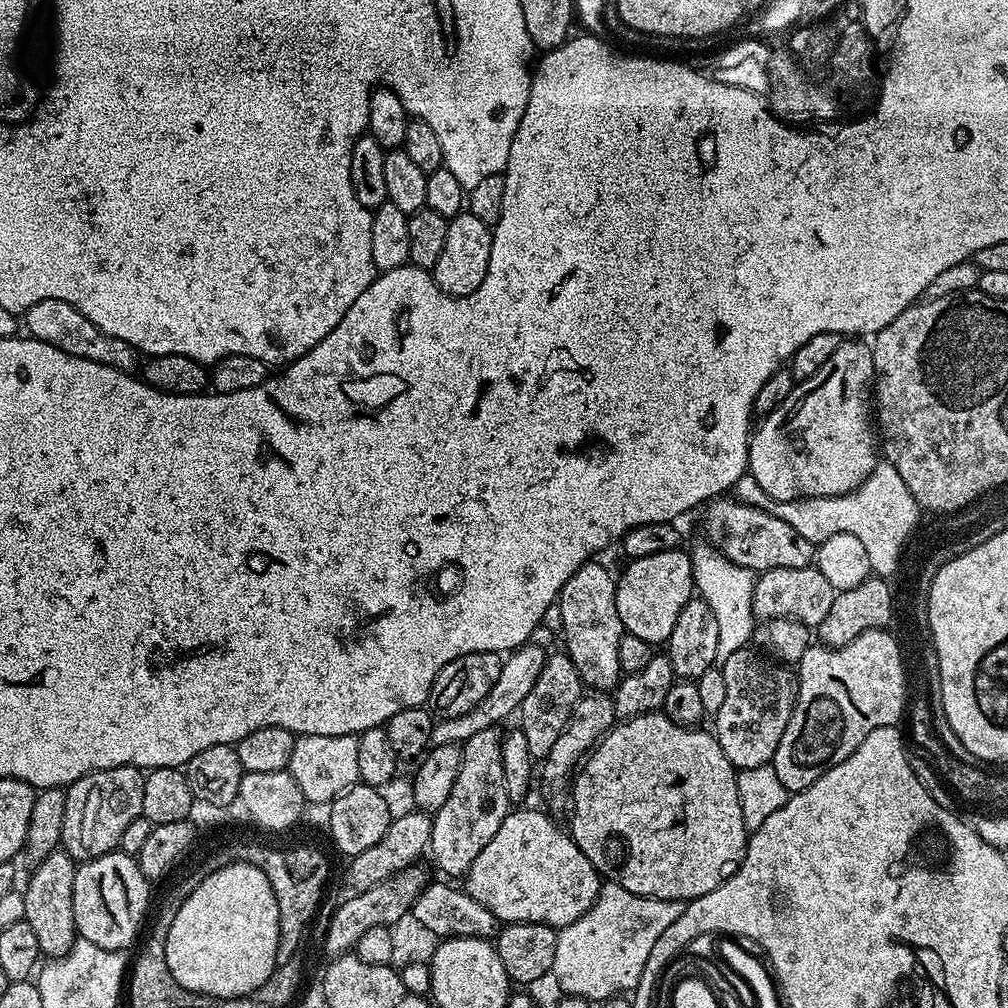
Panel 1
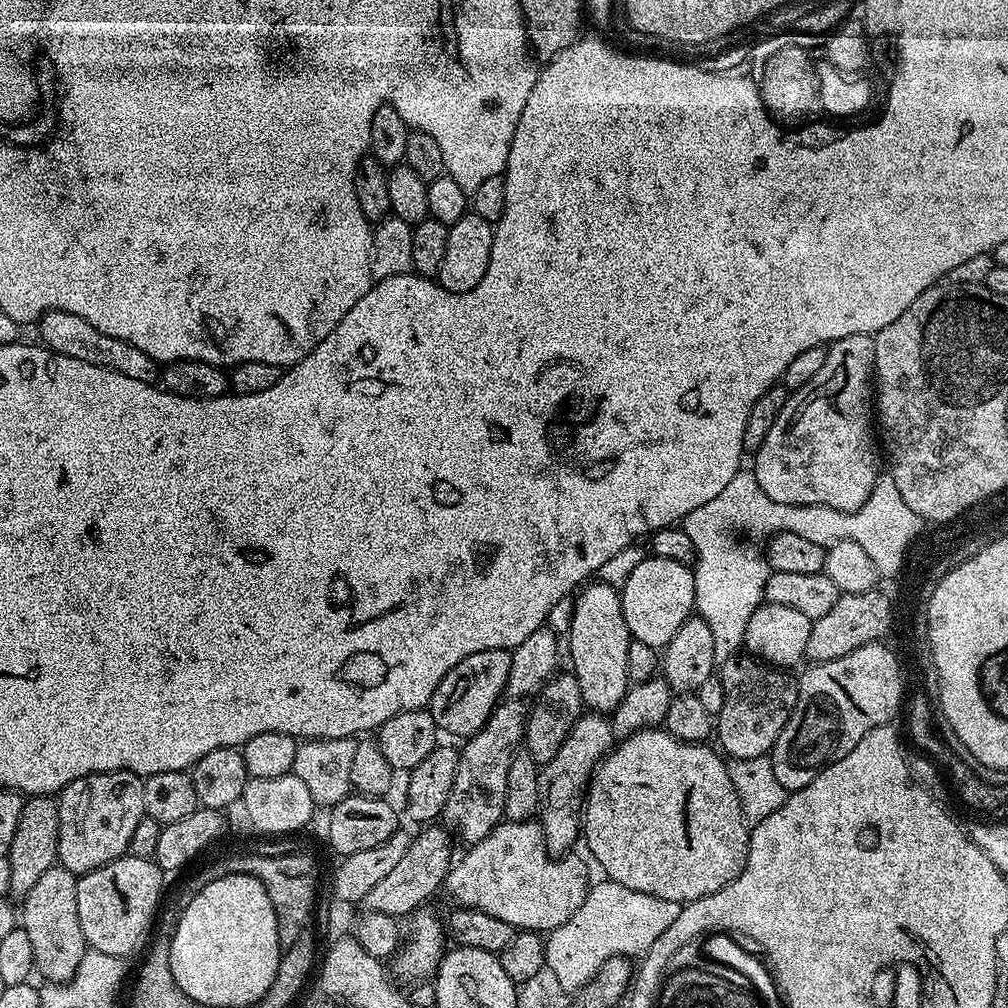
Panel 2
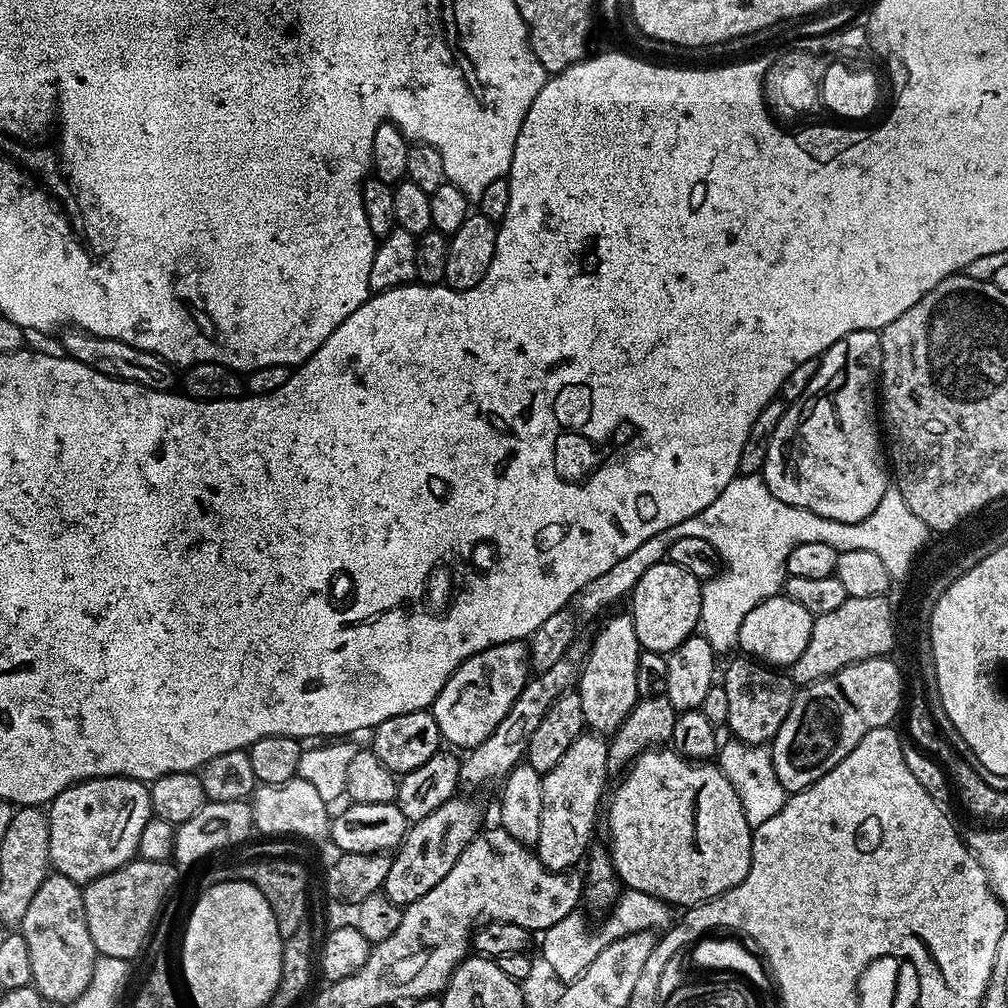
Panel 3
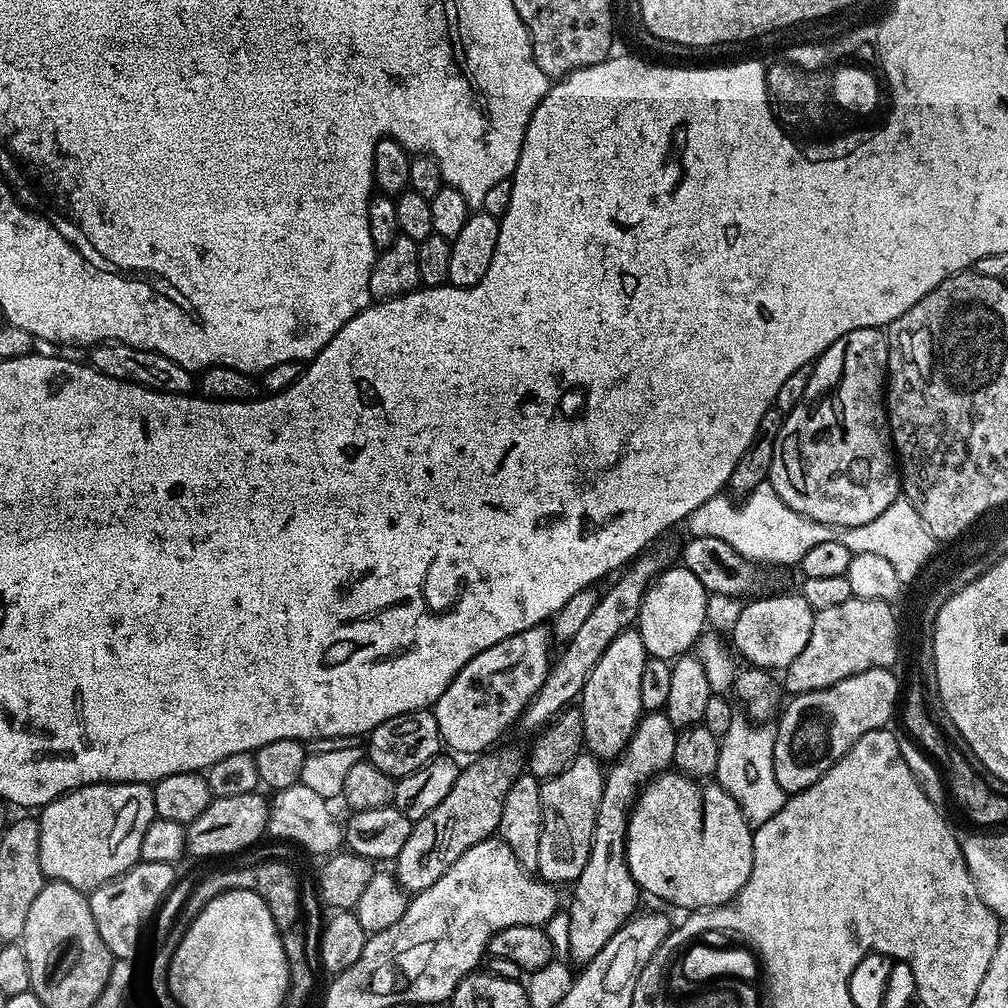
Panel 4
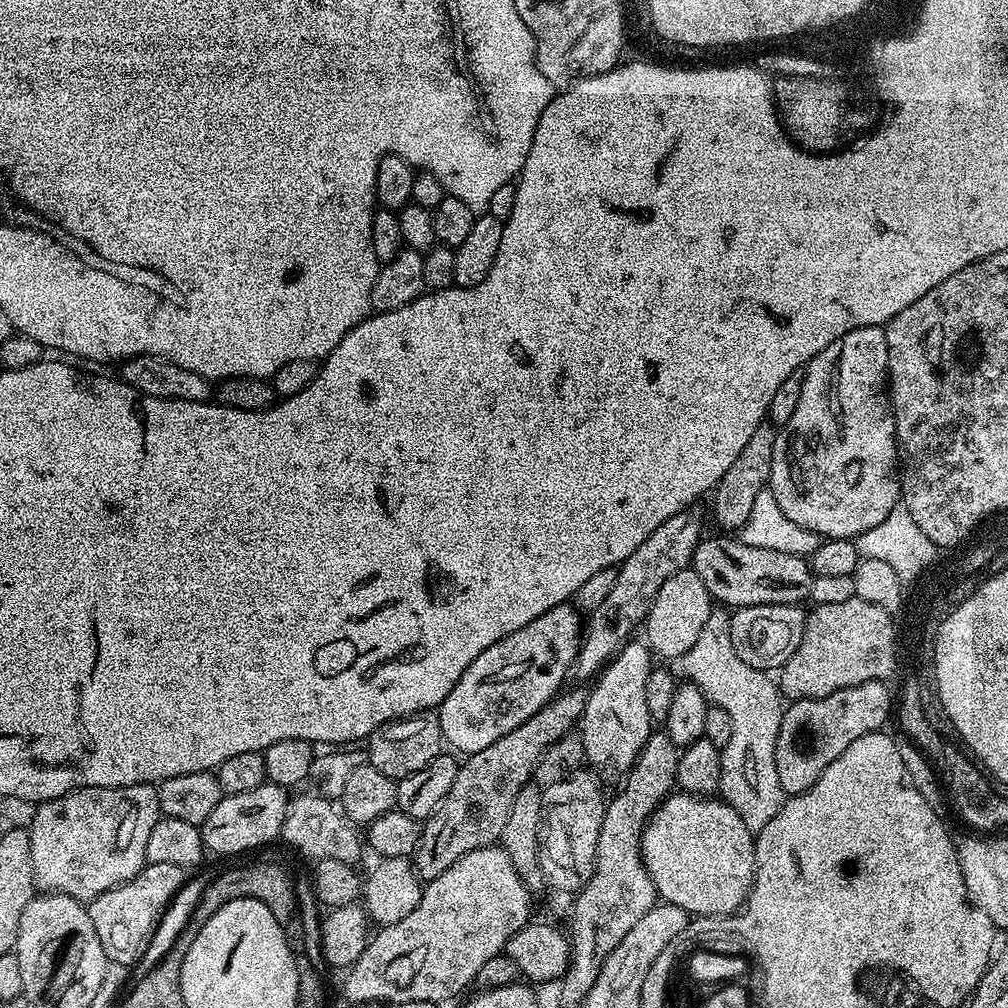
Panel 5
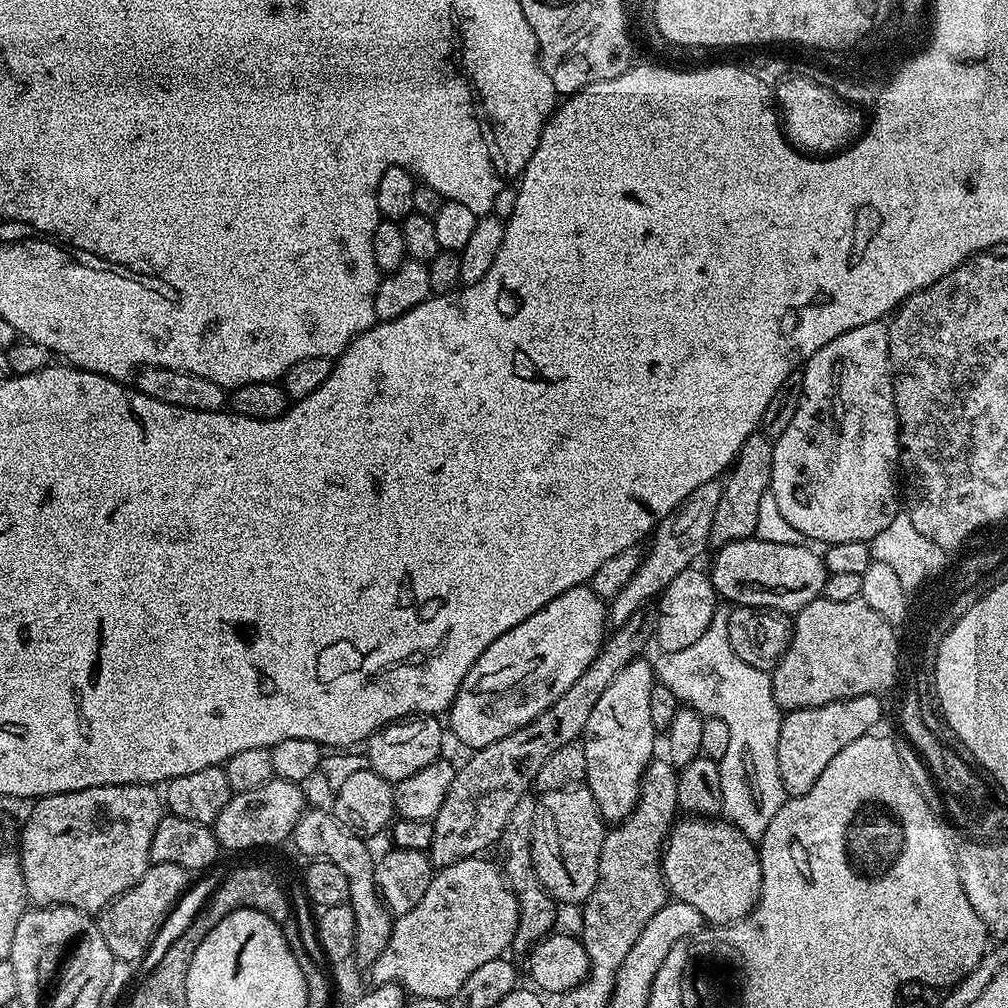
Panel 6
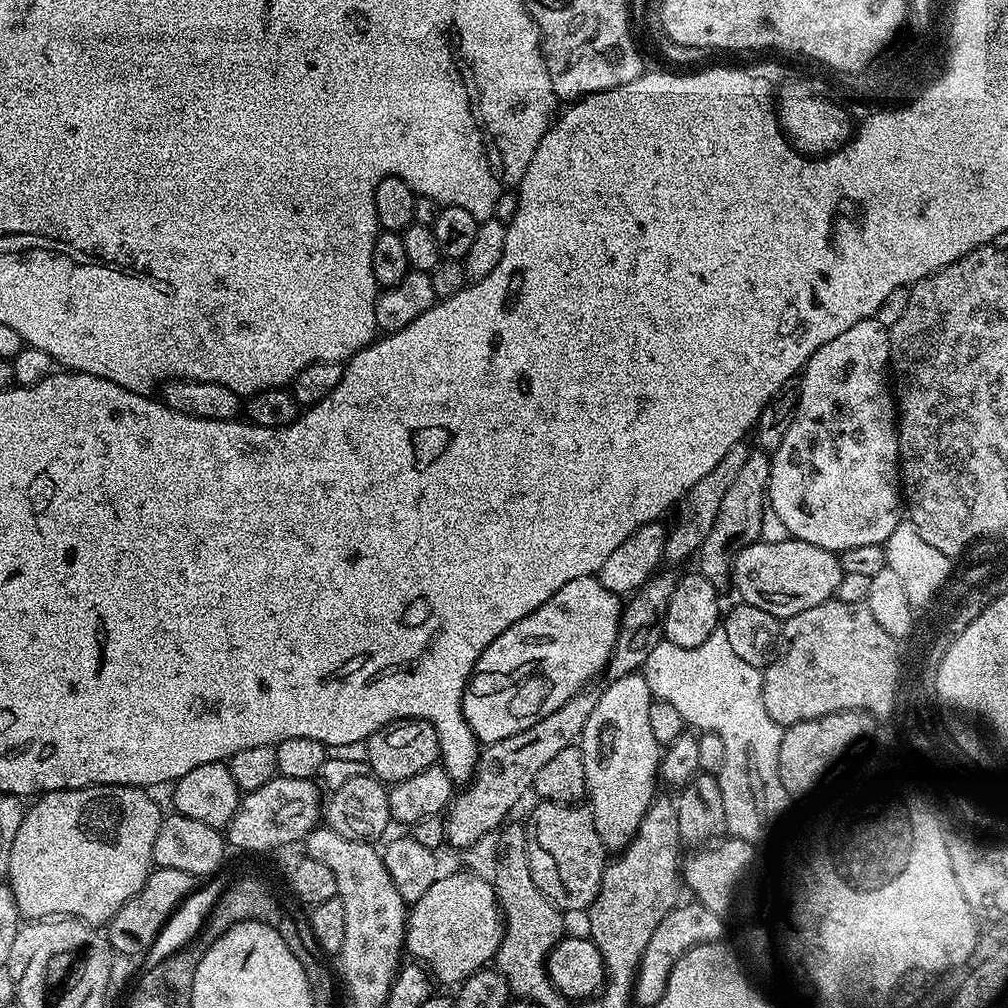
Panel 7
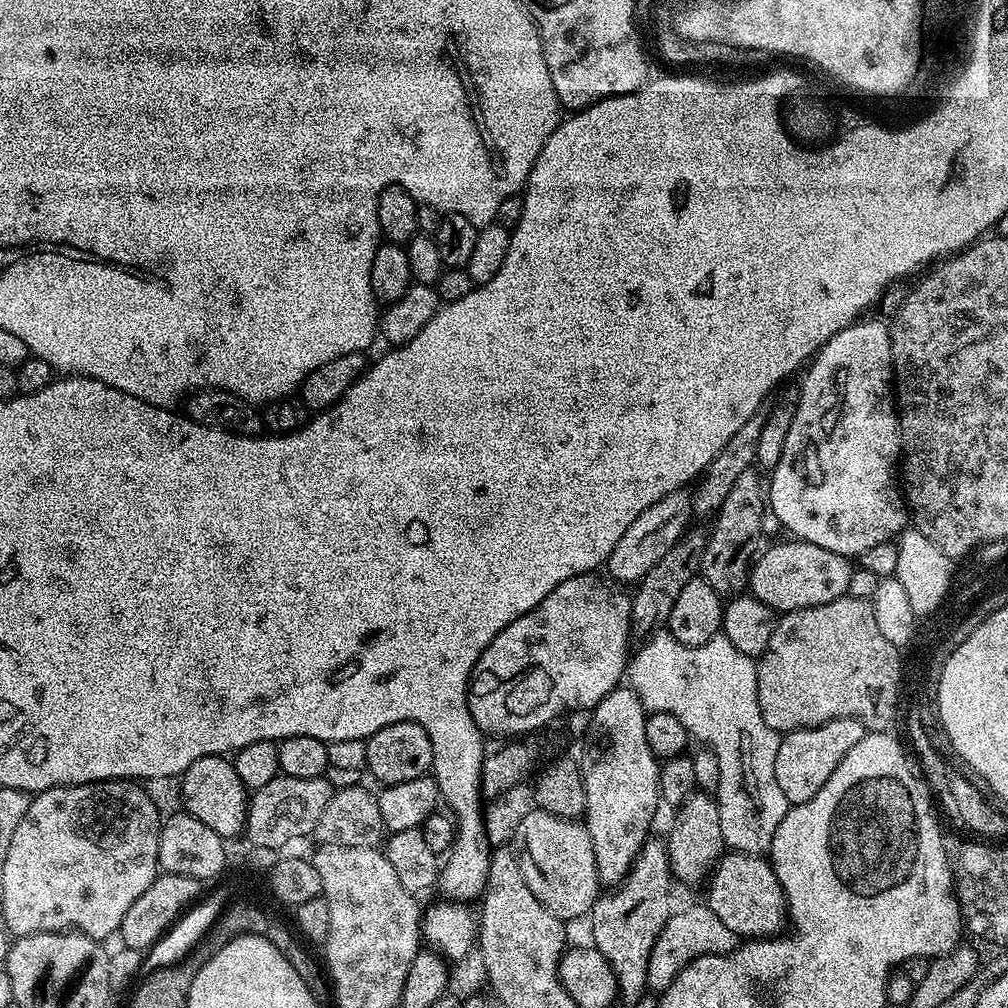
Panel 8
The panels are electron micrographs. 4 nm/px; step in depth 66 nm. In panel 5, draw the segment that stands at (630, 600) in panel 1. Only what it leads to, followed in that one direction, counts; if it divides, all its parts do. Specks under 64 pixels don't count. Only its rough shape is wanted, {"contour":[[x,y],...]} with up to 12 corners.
{"contour":[[691,567],[658,590],[642,625],[675,661],[702,634],[714,601]]}

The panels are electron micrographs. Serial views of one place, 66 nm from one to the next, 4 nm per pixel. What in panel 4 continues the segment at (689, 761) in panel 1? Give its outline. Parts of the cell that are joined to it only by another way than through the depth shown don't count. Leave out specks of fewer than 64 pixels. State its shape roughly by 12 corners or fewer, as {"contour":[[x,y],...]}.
{"contour":[[661,772],[626,836],[641,893],[733,900],[753,831],[719,784]]}

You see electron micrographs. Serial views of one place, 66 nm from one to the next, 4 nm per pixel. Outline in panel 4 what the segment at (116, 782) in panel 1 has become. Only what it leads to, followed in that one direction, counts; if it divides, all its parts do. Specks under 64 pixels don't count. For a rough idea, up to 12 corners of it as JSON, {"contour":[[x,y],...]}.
{"contour":[[147,784],[44,805],[45,877],[91,890],[141,863]]}

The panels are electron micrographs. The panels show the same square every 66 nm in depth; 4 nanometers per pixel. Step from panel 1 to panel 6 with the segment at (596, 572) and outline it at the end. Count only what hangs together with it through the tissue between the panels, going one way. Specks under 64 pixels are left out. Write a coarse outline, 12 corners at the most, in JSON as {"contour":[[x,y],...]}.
{"contour":[[630,662],[582,737],[601,818],[632,812],[654,759],[654,668]]}

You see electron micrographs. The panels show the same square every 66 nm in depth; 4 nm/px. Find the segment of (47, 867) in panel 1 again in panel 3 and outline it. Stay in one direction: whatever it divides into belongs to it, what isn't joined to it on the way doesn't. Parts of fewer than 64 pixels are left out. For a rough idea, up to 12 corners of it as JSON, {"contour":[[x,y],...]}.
{"contour":[[49,874],[18,928],[36,991],[60,1006],[98,955],[81,885]]}

